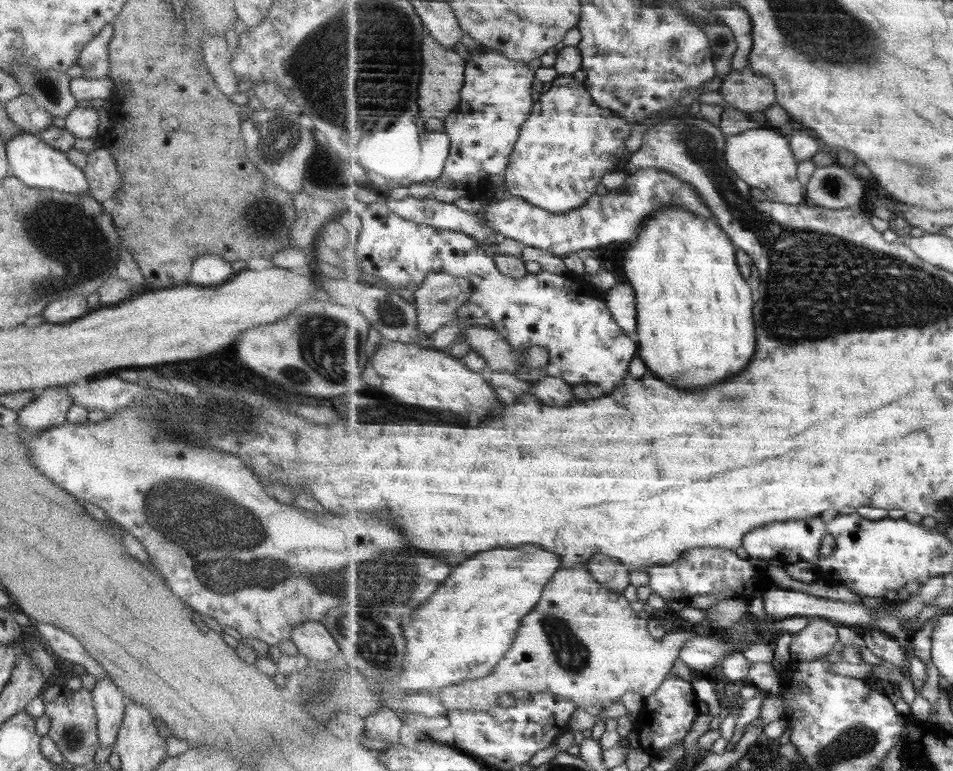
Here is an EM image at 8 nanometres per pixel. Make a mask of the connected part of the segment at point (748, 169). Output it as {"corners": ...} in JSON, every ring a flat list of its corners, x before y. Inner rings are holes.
{"corners":[[756,127,738,135,729,135,727,140,727,159,740,179,748,182,753,188,764,190,771,201,778,203,800,205,808,201,805,185,799,178,799,160,795,157,790,139,790,133,784,134,781,129,773,127]]}

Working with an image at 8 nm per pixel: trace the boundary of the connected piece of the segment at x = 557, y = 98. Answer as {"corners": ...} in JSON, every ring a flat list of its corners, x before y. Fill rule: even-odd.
{"corners":[[559,75,554,83,536,101,531,119,524,125,515,154,506,172,509,196,528,200,548,212,564,214,584,208,588,200,598,192,604,176,624,169,634,155,628,148,632,136,632,122,612,109,602,108,595,103,587,84,579,82,573,75]]}

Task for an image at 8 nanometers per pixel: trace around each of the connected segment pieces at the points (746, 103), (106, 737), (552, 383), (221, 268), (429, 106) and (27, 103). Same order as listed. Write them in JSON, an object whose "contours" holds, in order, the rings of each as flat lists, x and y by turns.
{"contours":[[[751,67,743,71,734,71,726,78,721,94,728,104,745,113,766,113,777,103,775,81,758,74]],[[106,677,100,681,96,680,92,690,92,702,97,716,100,747,114,746,124,719,124,708,128,698,109,677]],[[555,376,533,383,530,393,539,396,544,404,555,405,558,408,572,406,578,399,574,386,567,380]],[[208,252,193,262,189,283,198,286,221,285,236,274,237,272,232,269,230,262,219,256,212,256,211,252]],[[431,34,424,41,423,54,425,56,425,70,419,100,422,115,425,120,440,118,446,122,459,110,461,102,463,102,463,90,467,83,468,60,463,51,444,46]],[[26,93,5,102,4,107,10,120,26,132,39,135,53,125,52,118,55,116,40,108,40,105]]]}

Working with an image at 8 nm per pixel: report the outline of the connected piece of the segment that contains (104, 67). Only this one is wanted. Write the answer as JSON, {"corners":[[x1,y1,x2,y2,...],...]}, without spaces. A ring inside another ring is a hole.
{"corners":[[113,22,107,24,82,50,77,64,84,71,84,77,102,78,109,74,109,42,113,37]]}

